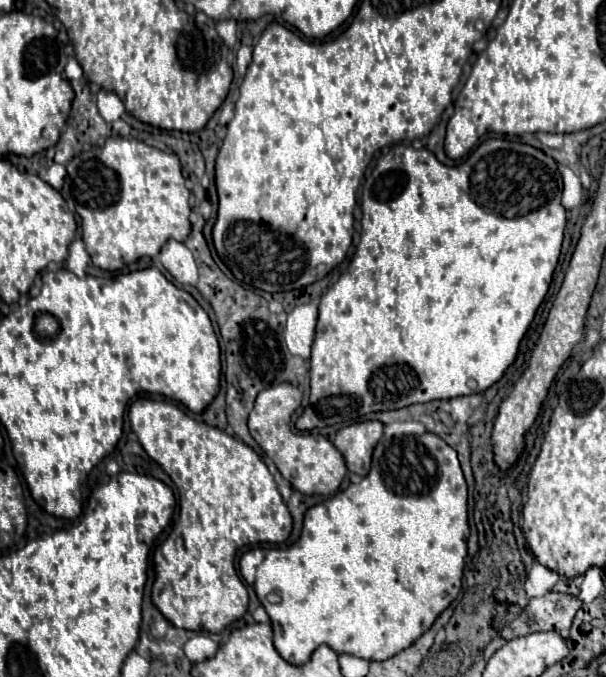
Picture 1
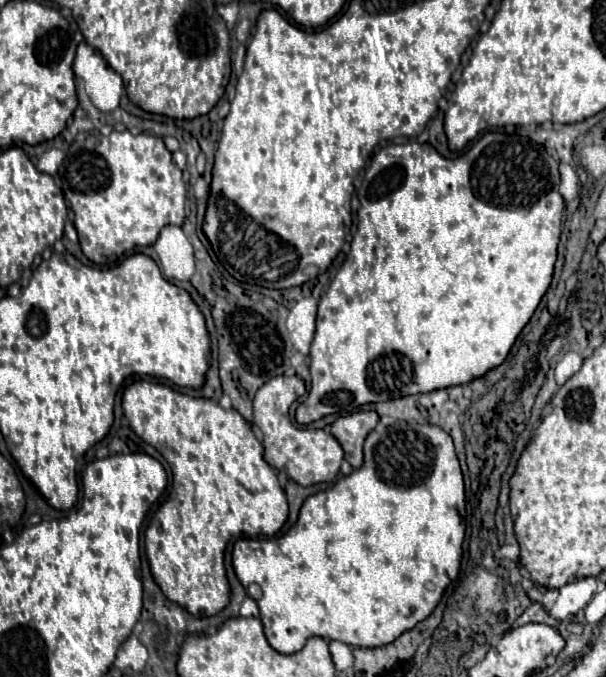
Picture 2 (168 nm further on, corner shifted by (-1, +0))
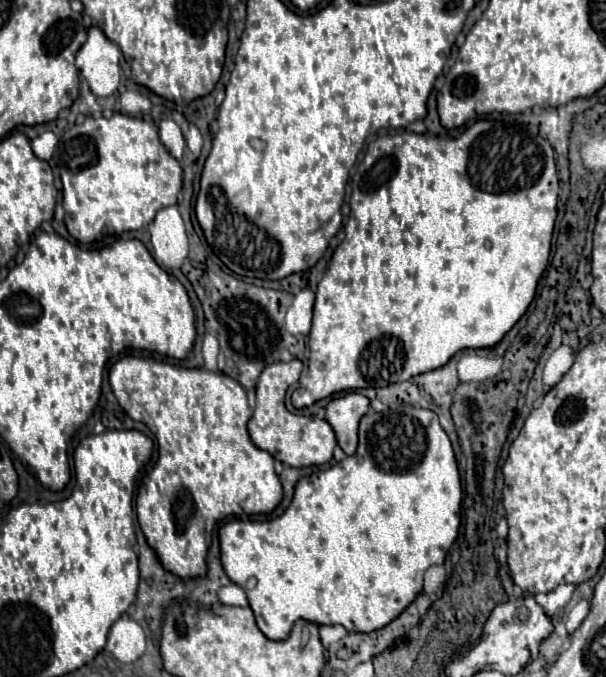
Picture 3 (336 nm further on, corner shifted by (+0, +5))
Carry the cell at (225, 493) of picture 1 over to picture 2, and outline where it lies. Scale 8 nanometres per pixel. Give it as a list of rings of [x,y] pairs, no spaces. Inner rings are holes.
[[[135,379],[123,391],[121,405],[131,429],[149,441],[171,467],[171,487],[153,511],[145,529],[145,553],[151,573],[163,593],[195,617],[209,617],[229,603],[229,583],[223,555],[231,537],[271,537],[287,521],[287,497],[277,481],[277,471],[263,461],[263,445],[237,409],[223,409],[217,401],[191,397],[169,385]]]

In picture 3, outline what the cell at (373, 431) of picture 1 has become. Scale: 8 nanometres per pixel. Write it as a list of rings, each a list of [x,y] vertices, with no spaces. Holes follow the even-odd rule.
[[[346,394],[330,400],[326,406],[326,420],[336,432],[338,446],[352,456],[358,448],[358,424],[368,412],[370,400],[362,394]]]

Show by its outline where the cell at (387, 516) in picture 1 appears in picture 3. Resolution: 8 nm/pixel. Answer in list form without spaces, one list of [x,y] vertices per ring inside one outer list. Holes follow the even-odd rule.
[[[402,406],[398,410],[388,410],[388,412],[376,412],[370,408],[370,412],[360,420],[360,444],[354,456],[346,456],[342,462],[336,466],[324,470],[324,472],[314,472],[312,476],[302,478],[296,484],[294,490],[294,500],[290,508],[278,518],[272,520],[232,520],[226,522],[220,528],[220,550],[222,550],[222,566],[228,578],[244,586],[250,576],[258,580],[256,588],[246,590],[250,608],[254,610],[258,628],[262,634],[270,640],[286,640],[290,636],[290,628],[296,620],[308,620],[312,624],[340,624],[348,632],[374,632],[378,628],[384,628],[398,616],[398,612],[404,612],[412,602],[418,592],[422,592],[422,578],[424,572],[434,566],[434,564],[444,564],[446,552],[458,538],[458,528],[460,528],[460,502],[462,502],[462,484],[460,484],[460,472],[458,464],[454,458],[452,444],[442,430],[438,416],[432,410],[424,408],[414,408],[414,406]]]

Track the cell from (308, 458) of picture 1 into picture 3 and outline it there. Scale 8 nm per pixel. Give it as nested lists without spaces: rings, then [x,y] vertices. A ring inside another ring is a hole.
[[[278,362],[270,364],[262,370],[258,384],[256,384],[256,408],[254,416],[248,422],[252,442],[270,452],[272,458],[292,466],[292,468],[308,468],[308,466],[322,466],[332,460],[332,452],[336,448],[334,430],[326,420],[310,420],[308,416],[290,414],[284,406],[284,396],[290,384],[298,382],[302,374],[302,362]]]

